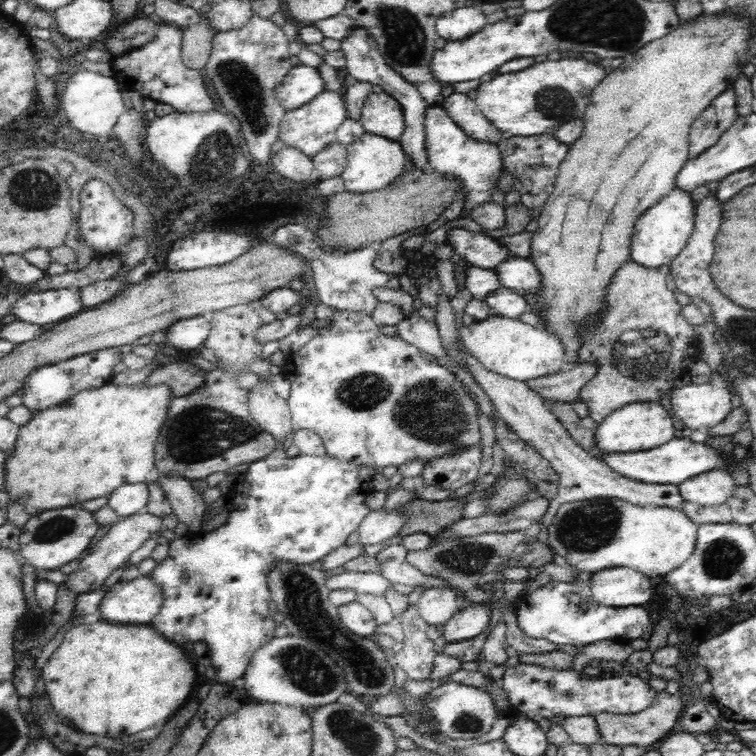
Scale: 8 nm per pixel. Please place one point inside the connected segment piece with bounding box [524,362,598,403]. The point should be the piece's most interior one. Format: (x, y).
(565, 386)

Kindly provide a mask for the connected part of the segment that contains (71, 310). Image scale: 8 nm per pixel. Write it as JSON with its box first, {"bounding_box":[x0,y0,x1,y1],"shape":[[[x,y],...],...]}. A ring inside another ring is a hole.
{"bounding_box":[9,288,82,326],"shape":[[[58,288],[20,297],[9,312],[18,321],[49,326],[73,317],[82,308],[78,288]]]}

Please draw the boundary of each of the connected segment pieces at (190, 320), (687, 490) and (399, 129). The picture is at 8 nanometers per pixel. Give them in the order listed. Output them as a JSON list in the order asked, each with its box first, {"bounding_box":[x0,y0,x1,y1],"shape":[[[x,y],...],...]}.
[{"bounding_box":[164,315,211,350],"shape":[[[202,315],[184,317],[174,321],[164,330],[170,344],[182,350],[191,350],[203,345],[211,331],[211,322]]]},{"bounding_box":[679,469,736,506],"shape":[[[710,469],[679,485],[683,501],[699,506],[720,506],[734,496],[736,484],[727,470]]]},{"bounding_box":[361,91,405,140],"shape":[[[384,91],[371,92],[362,108],[361,124],[366,133],[399,140],[405,130],[405,112],[398,100]]]}]

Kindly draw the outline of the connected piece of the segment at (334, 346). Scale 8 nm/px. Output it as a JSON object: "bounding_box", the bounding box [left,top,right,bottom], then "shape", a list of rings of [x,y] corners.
{"bounding_box":[282,309,480,470],"shape":[[[336,309],[330,316],[328,326],[317,328],[316,334],[301,346],[297,352],[288,353],[282,366],[282,374],[290,380],[290,393],[287,405],[291,412],[291,427],[293,431],[306,429],[315,432],[323,440],[324,448],[328,456],[336,457],[337,460],[350,461],[353,464],[366,466],[377,466],[378,470],[383,470],[389,465],[400,467],[410,460],[425,460],[425,463],[432,462],[438,457],[454,454],[461,448],[480,443],[480,426],[478,425],[478,413],[476,402],[472,400],[464,383],[460,382],[452,372],[446,367],[424,358],[422,351],[416,346],[402,340],[400,337],[391,337],[391,333],[383,333],[380,327],[374,322],[370,315],[354,312],[350,310]]]}

